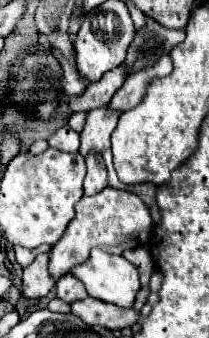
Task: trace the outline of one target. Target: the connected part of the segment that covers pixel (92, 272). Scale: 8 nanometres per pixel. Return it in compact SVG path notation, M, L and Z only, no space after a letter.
M94 248L90 252L90 258L84 264L74 266L70 270L70 274L76 276L84 284L84 288L88 290L88 296L92 296L96 300L102 300L102 302L108 302L108 304L116 304L120 308L132 308L134 300L136 300L136 294L140 290L138 270L134 268L134 264L130 264L124 256L108 254L100 248Z

